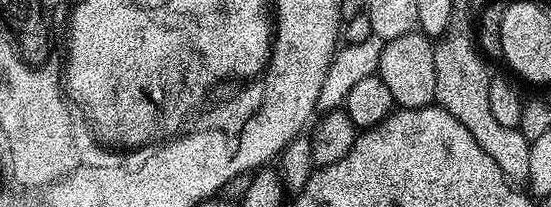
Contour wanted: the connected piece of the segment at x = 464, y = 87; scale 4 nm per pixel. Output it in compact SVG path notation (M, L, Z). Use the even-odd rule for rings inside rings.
M449 30L435 44L434 53L434 89L436 90L436 103L450 117L458 117L466 129L470 129L470 137L494 157L494 165L502 169L502 173L516 185L528 183L530 177L530 153L532 148L530 142L519 127L507 128L497 122L493 116L493 110L489 104L489 86L492 79L489 64L485 56L478 50L478 43L471 34L464 31ZM469 35L469 36L468 36ZM485 63L485 64L484 64ZM522 183L522 184L520 184Z

